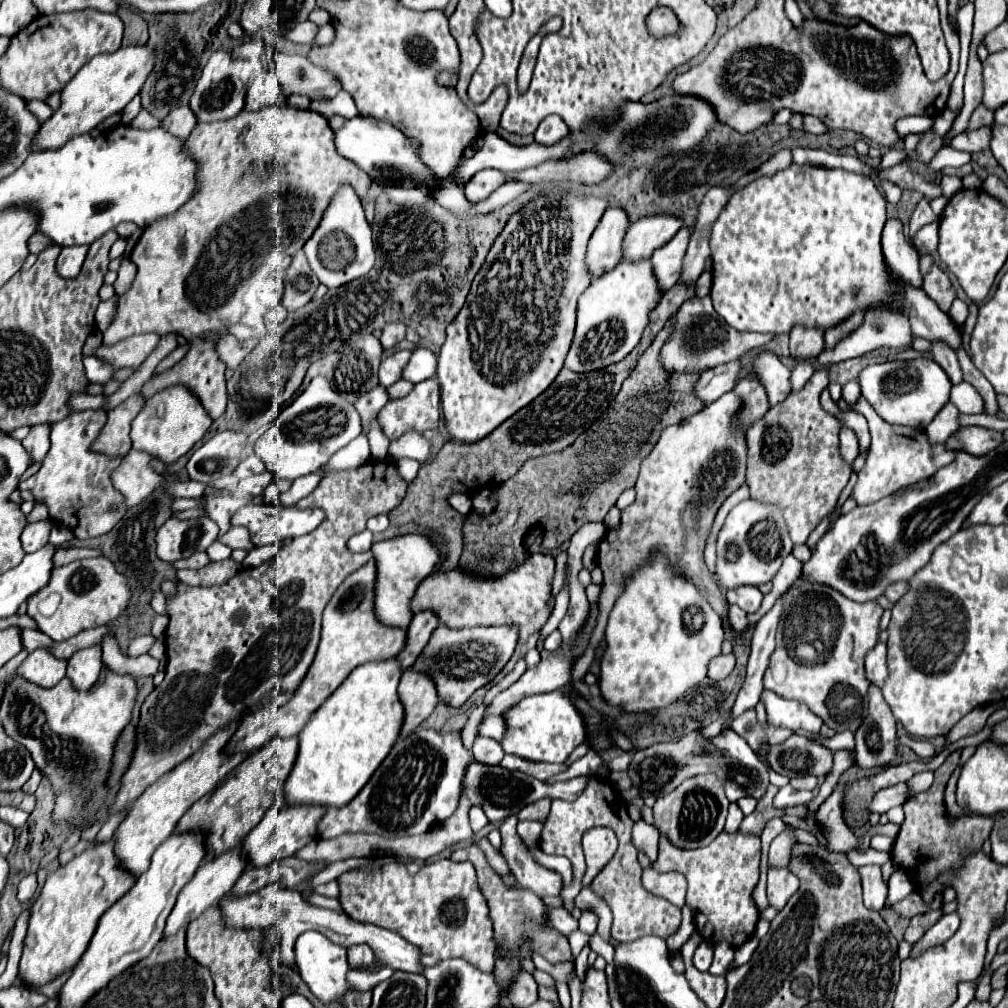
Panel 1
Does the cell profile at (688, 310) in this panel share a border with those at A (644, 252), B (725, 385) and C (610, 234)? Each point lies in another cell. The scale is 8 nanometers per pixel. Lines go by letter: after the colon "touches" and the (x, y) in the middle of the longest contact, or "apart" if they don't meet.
A: apart
B: touches (718, 365)
C: apart

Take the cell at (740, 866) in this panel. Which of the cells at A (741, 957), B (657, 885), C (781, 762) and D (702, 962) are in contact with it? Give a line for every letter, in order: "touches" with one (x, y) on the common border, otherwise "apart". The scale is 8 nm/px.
A: touches (744, 943)
B: touches (678, 872)
C: apart
D: touches (708, 942)

